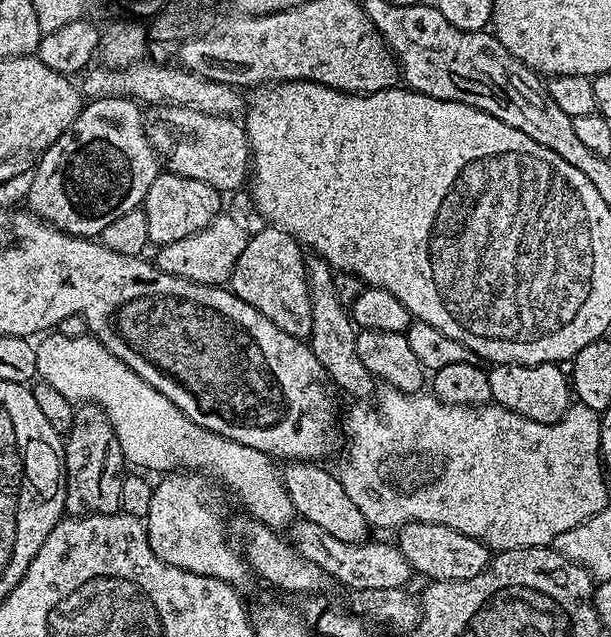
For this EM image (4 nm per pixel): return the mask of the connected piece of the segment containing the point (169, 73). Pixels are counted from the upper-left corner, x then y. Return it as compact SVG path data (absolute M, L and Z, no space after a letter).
M146 63L129 64L127 68L91 67L81 73L81 95L90 100L124 98L125 100L135 101L142 106L178 104L182 108L191 108L192 110L200 110L204 114L227 118L238 118L243 115L244 96L233 84L221 84L215 80L209 80L200 74L189 72L181 66L168 68L158 64Z

